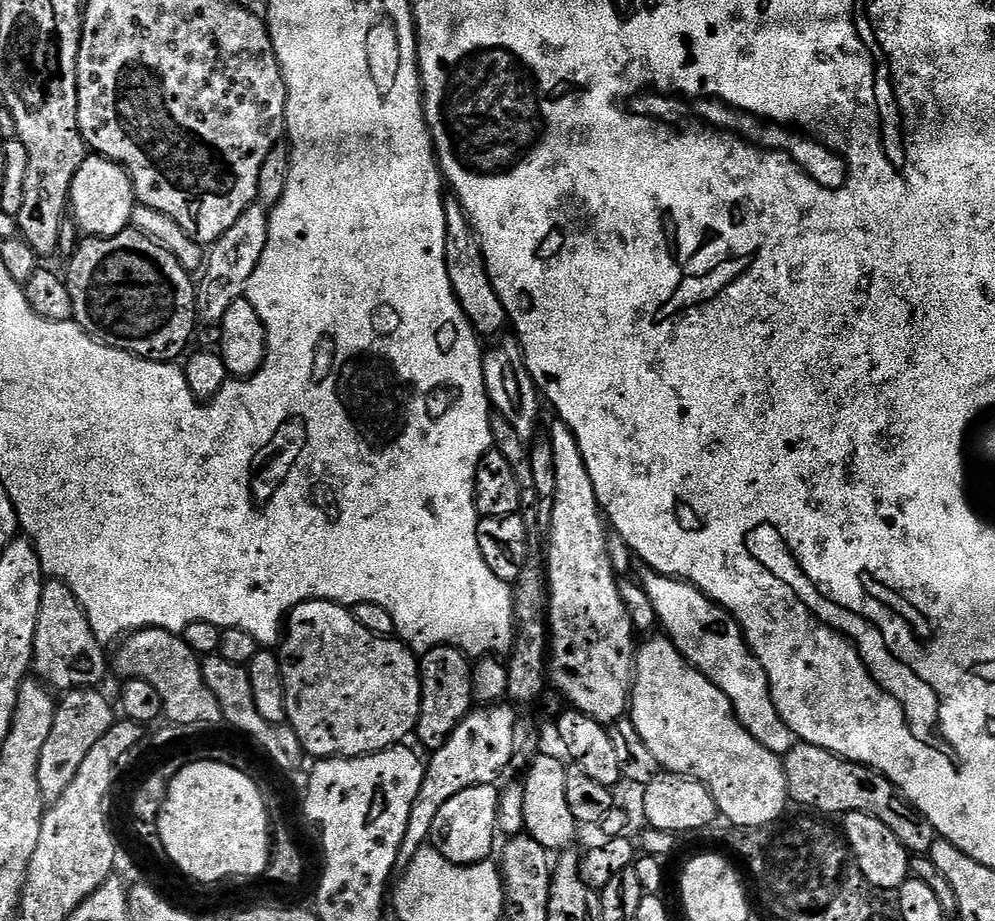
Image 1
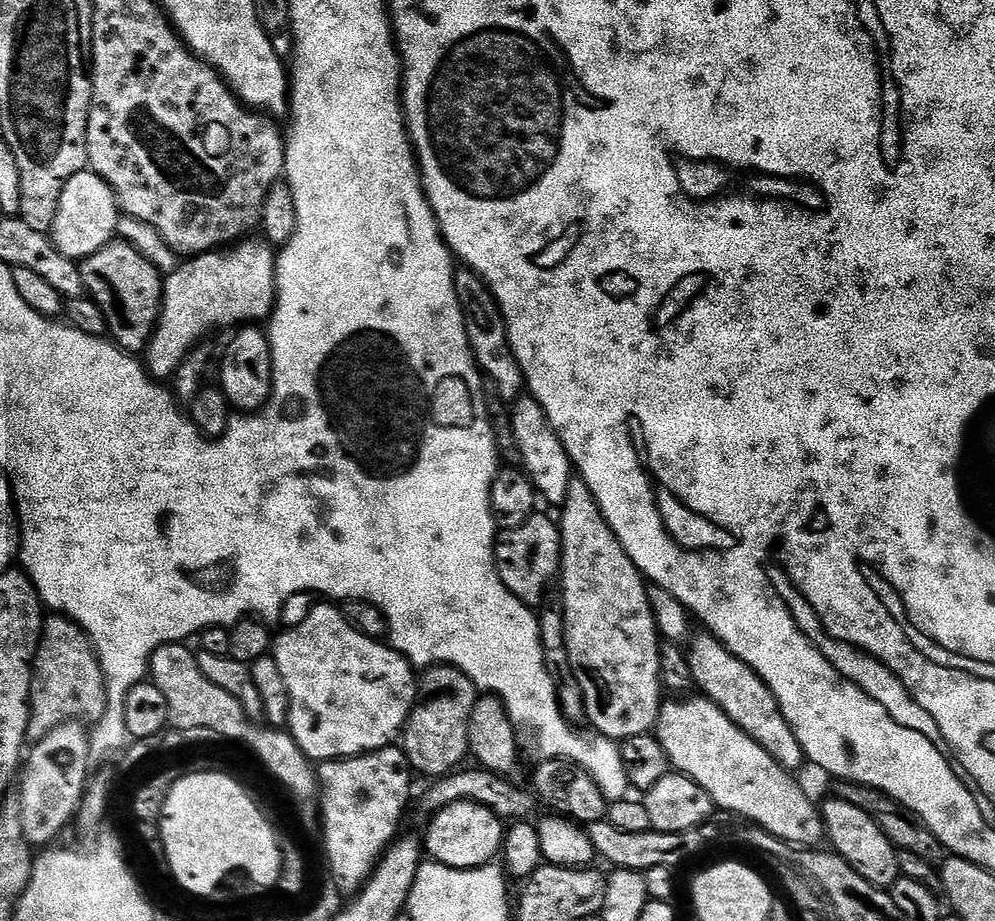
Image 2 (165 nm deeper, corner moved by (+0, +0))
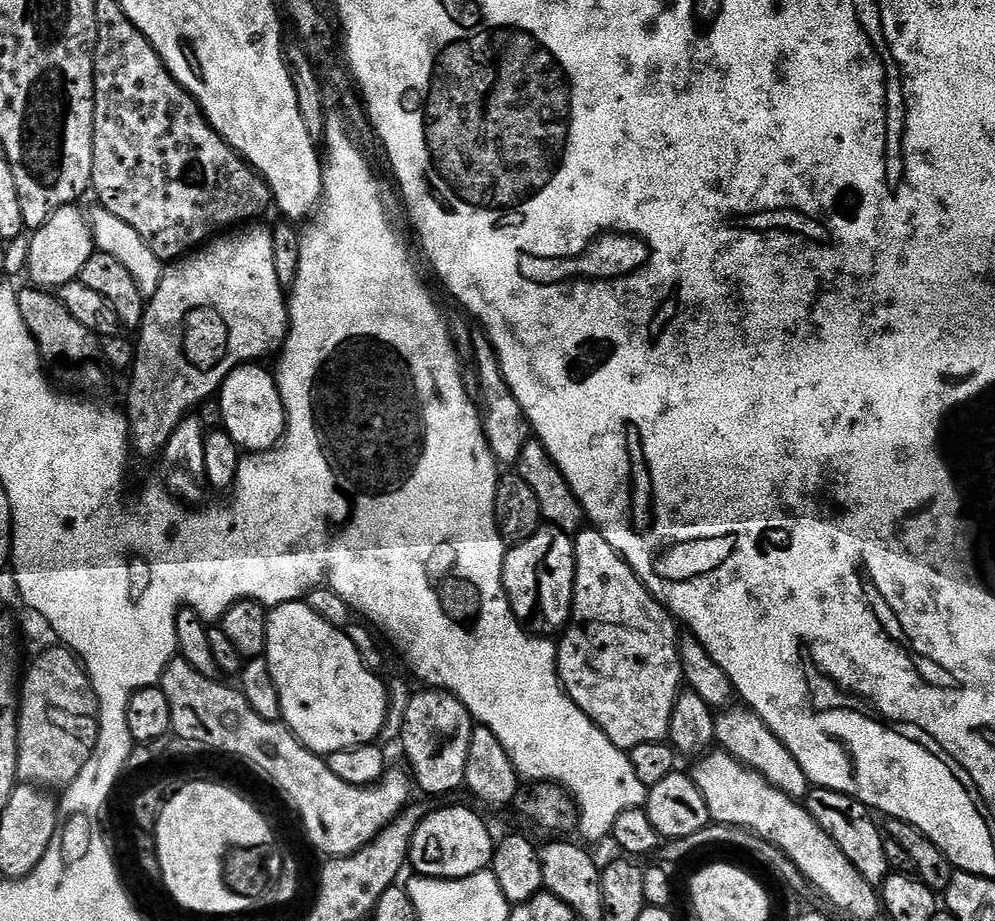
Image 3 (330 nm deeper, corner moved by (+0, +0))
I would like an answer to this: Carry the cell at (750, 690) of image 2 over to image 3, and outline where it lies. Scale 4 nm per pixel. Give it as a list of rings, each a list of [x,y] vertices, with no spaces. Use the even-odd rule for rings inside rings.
[[[729,707],[716,717],[716,744],[734,759],[739,760],[746,768],[751,768],[766,782],[782,790],[793,800],[803,801],[810,791],[808,775],[798,766],[794,754],[766,726],[764,719],[747,707]]]

